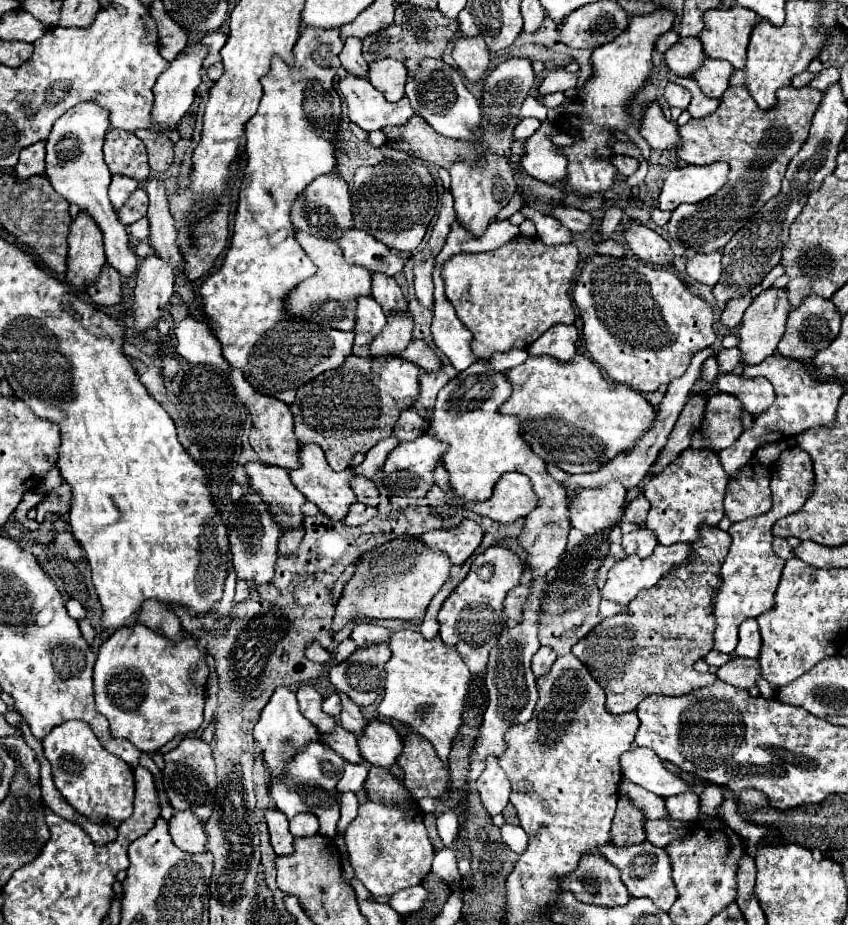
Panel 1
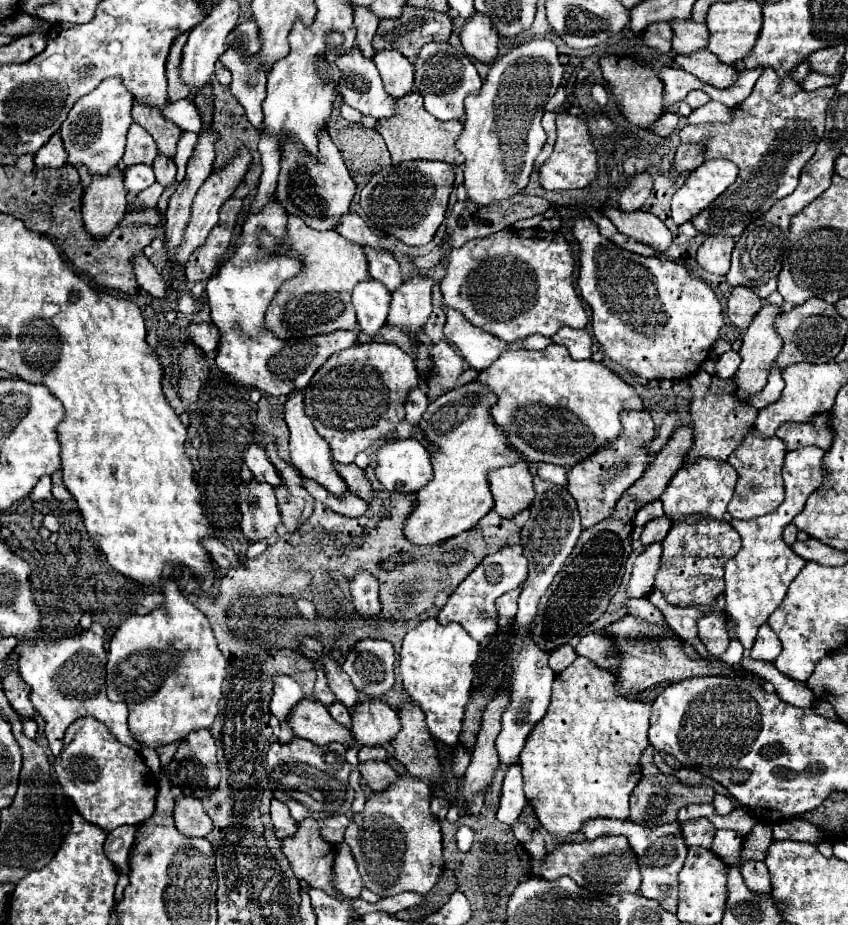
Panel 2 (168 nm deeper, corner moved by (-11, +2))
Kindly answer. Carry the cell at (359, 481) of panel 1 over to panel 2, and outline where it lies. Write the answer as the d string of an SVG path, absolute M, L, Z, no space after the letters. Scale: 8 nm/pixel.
M334 462L334 468L336 468L336 472L340 474L340 478L346 482L346 486L348 486L348 490L350 490L352 494L360 496L360 498L366 500L366 502L372 500L374 492L372 492L370 482L368 482L366 476L364 476L364 470L360 470L354 462L352 462L352 464L338 464L338 462Z

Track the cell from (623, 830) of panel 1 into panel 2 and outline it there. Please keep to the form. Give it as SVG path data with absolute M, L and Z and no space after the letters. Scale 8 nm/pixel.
M668 774L644 776L630 796L630 818L634 822L642 822L648 828L654 828L654 826L660 826L660 824L666 824L666 822L674 822L680 806L688 806L688 804L694 804L694 802L696 804L712 802L712 798L714 798L712 788L706 788L706 786L688 788L676 776L668 776Z

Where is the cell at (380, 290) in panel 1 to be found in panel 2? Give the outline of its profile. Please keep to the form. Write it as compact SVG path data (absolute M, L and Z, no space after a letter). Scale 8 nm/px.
M364 248L366 260L368 260L368 272L374 280L380 280L390 292L394 292L402 284L400 268L396 258L386 250L376 248Z

